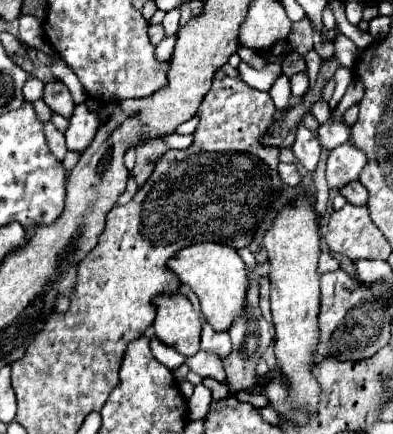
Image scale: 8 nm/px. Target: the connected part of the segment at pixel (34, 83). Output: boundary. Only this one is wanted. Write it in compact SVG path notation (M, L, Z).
M30 76L28 82L26 82L26 86L24 86L24 98L28 102L34 102L34 100L40 100L42 94L44 94L44 84L38 78Z

